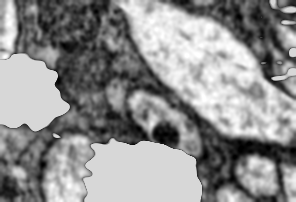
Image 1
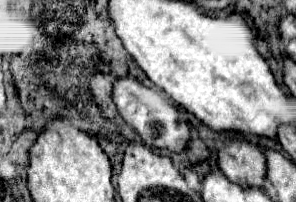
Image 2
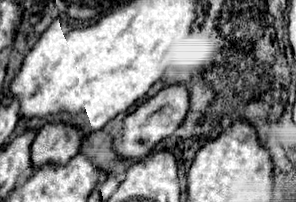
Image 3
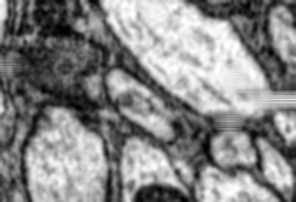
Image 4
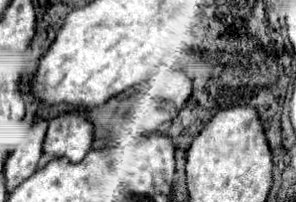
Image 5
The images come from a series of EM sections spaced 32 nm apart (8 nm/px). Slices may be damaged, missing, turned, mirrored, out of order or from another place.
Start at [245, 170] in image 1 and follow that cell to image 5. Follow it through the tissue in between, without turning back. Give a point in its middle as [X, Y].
[70, 136]

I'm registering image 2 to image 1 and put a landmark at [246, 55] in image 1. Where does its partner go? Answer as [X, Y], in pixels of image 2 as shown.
[256, 59]

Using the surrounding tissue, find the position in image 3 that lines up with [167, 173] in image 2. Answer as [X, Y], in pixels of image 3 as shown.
[130, 185]

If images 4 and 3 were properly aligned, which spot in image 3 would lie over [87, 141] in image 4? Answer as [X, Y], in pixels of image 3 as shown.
[210, 153]

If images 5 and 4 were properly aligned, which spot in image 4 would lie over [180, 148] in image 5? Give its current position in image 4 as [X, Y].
[112, 141]

